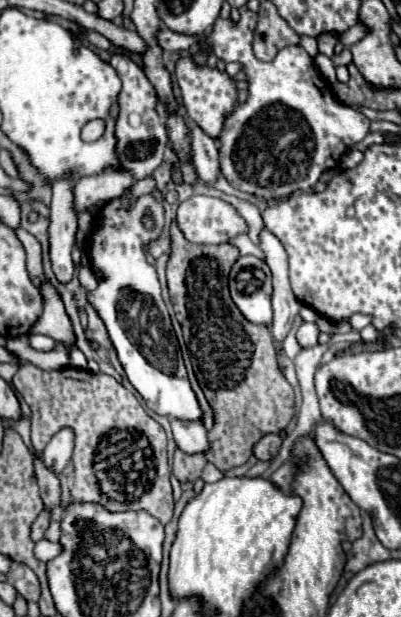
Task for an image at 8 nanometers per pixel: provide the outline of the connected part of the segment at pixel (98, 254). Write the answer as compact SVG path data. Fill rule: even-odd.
M151 194L139 198L133 210L127 208L125 196L109 200L99 210L95 216L95 230L91 234L93 250L89 250L89 256L93 266L97 266L103 274L103 282L93 292L89 292L89 302L103 318L119 354L119 362L145 404L159 416L185 422L203 422L203 412L187 378L167 306L161 300L157 272L145 260L143 252L149 240L161 234L161 228L163 206ZM147 214L153 220L153 228L147 228L143 222Z

